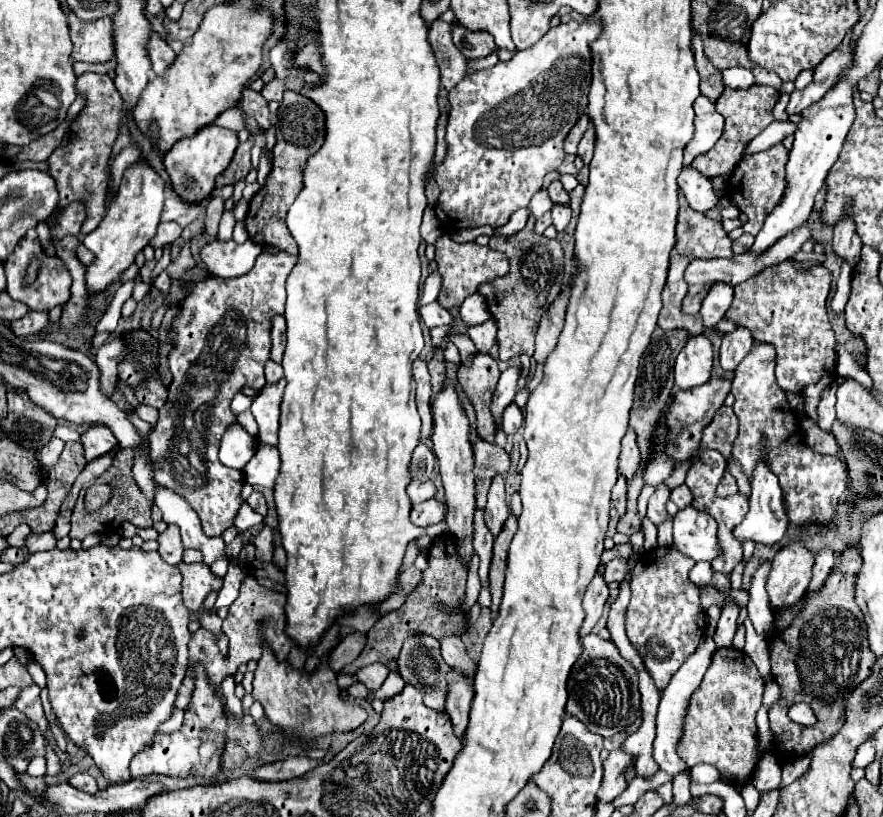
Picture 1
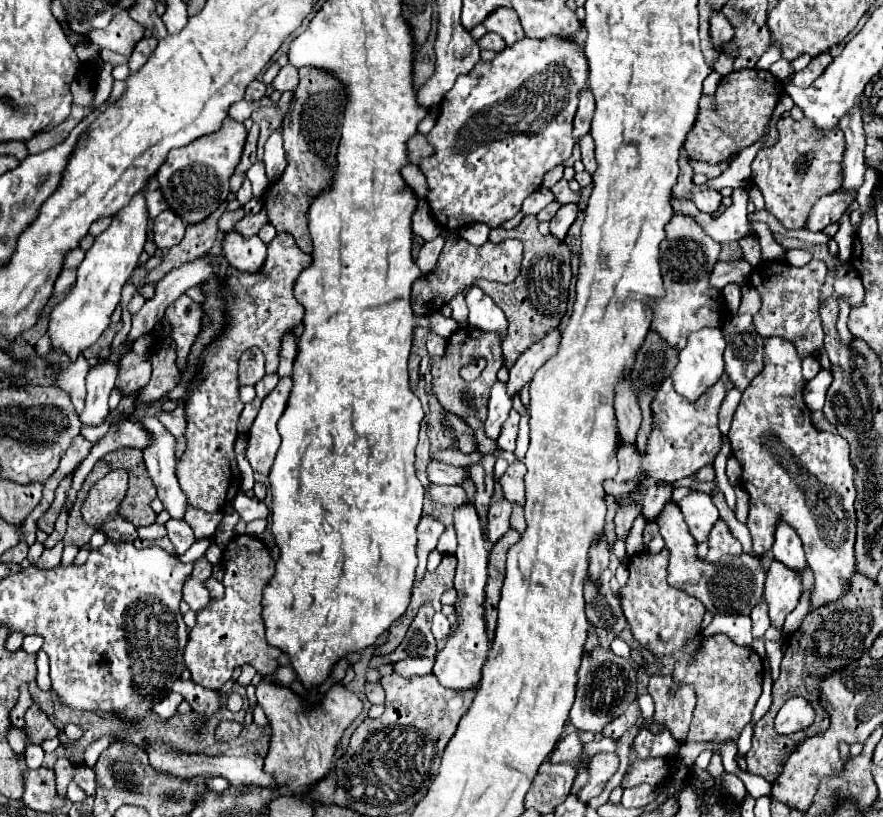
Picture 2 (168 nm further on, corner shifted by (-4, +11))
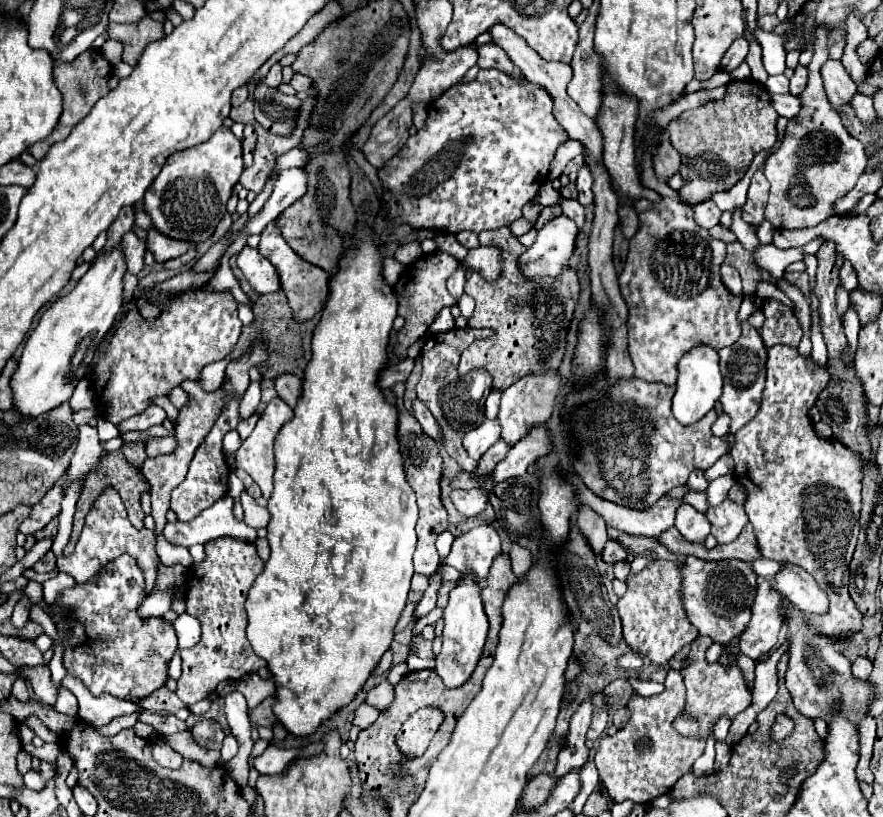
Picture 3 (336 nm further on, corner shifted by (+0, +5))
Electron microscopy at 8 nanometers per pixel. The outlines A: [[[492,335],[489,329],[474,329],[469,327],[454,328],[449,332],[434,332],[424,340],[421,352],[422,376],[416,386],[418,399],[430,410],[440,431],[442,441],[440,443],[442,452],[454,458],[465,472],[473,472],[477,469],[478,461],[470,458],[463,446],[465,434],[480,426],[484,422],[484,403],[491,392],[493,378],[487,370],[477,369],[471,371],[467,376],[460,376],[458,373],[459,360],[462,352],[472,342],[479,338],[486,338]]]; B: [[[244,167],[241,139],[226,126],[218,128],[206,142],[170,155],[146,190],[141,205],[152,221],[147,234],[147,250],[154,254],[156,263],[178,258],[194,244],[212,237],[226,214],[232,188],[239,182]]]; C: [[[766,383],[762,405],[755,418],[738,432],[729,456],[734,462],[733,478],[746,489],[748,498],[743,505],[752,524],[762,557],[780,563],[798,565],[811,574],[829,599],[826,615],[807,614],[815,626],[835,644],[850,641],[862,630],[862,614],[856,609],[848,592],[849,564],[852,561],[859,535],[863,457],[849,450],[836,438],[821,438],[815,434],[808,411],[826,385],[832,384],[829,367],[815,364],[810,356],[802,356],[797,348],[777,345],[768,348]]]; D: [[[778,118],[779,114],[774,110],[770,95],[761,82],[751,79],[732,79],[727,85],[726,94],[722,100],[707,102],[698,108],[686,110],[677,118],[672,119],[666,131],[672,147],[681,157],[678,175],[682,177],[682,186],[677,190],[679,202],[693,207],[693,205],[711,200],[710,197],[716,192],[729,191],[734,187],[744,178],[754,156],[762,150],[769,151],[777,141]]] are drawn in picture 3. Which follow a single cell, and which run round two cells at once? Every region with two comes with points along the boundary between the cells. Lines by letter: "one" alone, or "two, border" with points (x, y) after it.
A: one
B: two, border (152, 227), (159, 233), (163, 233), (172, 239), (189, 241), (193, 245)
C: one
D: one

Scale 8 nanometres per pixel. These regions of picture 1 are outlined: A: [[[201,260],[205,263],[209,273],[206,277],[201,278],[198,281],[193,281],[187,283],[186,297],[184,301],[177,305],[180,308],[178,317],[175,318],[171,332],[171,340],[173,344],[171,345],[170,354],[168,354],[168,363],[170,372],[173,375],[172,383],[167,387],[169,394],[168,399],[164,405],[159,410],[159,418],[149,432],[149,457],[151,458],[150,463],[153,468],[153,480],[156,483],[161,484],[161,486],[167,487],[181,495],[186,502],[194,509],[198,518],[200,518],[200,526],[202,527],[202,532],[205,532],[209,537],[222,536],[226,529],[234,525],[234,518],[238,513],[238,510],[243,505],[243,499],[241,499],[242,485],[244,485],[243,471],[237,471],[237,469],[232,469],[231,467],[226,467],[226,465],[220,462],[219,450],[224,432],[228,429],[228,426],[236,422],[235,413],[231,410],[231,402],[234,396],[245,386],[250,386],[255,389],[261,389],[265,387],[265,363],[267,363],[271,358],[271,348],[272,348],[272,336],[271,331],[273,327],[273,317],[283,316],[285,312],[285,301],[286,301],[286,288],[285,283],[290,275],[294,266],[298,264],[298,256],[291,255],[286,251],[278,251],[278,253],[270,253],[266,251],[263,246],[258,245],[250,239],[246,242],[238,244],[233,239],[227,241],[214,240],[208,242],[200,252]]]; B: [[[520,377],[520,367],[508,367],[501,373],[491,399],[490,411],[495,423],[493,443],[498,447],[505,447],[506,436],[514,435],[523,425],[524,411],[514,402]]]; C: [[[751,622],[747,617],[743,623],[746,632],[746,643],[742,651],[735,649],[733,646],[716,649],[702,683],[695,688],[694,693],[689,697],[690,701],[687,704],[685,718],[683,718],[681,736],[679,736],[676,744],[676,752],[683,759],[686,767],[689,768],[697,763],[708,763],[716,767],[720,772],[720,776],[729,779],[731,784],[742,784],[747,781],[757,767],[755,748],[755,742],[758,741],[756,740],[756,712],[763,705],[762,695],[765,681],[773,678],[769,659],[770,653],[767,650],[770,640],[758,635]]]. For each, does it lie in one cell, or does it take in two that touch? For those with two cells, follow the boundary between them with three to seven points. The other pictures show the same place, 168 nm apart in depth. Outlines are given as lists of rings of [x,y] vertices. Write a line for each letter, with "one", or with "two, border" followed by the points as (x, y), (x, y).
A: two, border (264, 248), (257, 255), (253, 267), (244, 274), (236, 277), (209, 274)
B: two, border (514, 403), (512, 402), (503, 411), (501, 417), (501, 428), (506, 435)
C: two, border (743, 650), (754, 665), (765, 680)

